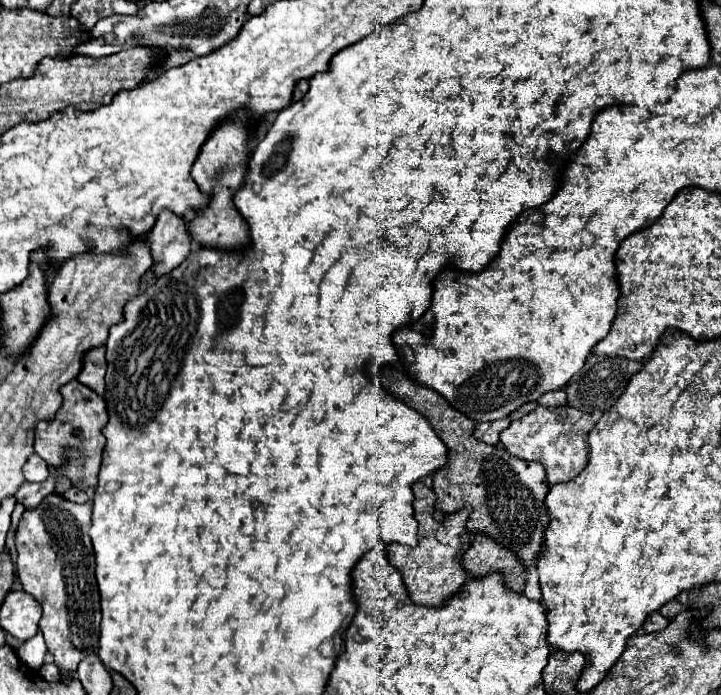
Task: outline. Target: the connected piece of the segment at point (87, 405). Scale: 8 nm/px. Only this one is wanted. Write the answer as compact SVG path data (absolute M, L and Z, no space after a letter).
M70 381L60 389L64 397L64 405L58 409L58 415L50 419L50 423L38 423L36 427L36 441L34 451L54 469L62 467L62 473L72 481L74 487L88 491L94 489L98 483L98 471L100 471L100 459L104 451L104 435L102 427L108 423L108 411L106 403L100 395L90 391L90 387L82 385L80 381Z

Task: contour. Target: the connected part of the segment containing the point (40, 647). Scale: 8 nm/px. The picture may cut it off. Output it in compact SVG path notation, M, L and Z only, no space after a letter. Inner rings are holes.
M38 631L38 635L34 635L32 639L28 639L22 647L16 649L18 657L30 665L32 669L40 669L40 665L44 663L44 657L46 657L46 645L44 645L44 637L42 633Z

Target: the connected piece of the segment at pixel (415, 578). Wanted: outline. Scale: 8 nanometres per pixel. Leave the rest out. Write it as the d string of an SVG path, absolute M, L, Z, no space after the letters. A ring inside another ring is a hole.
M422 481L414 483L414 517L418 519L418 545L416 547L402 547L392 545L388 547L386 555L388 561L402 573L404 585L408 589L408 595L418 605L444 605L446 599L450 599L464 583L466 583L466 571L462 569L462 553L466 547L462 547L462 539L466 535L466 521L468 521L468 509L452 513L444 519L444 523L434 519L434 503L436 495L432 489L428 489Z

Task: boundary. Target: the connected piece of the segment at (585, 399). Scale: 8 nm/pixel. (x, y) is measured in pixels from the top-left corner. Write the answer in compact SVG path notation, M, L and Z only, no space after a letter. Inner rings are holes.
M590 353L584 367L566 385L568 405L576 407L580 411L586 411L586 413L604 413L618 401L618 395L622 395L622 391L628 385L628 379L634 373L638 373L638 369L642 369L642 363L638 363L638 361Z

